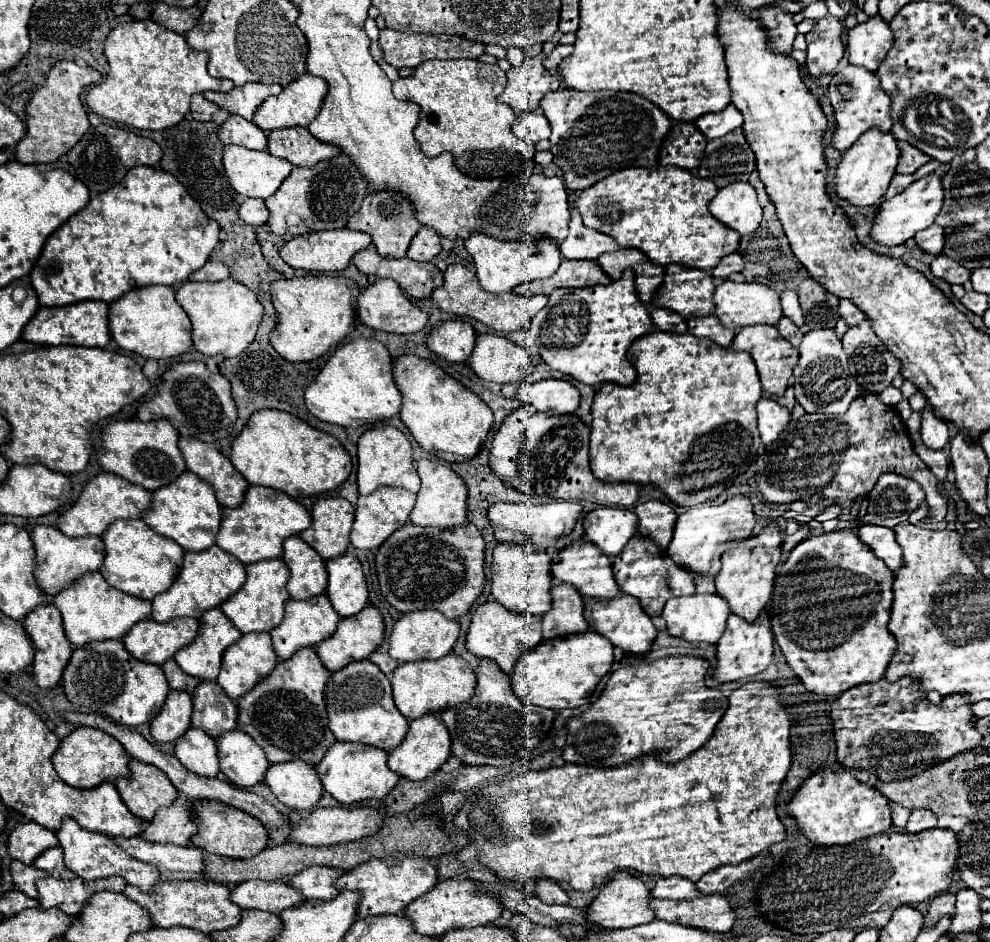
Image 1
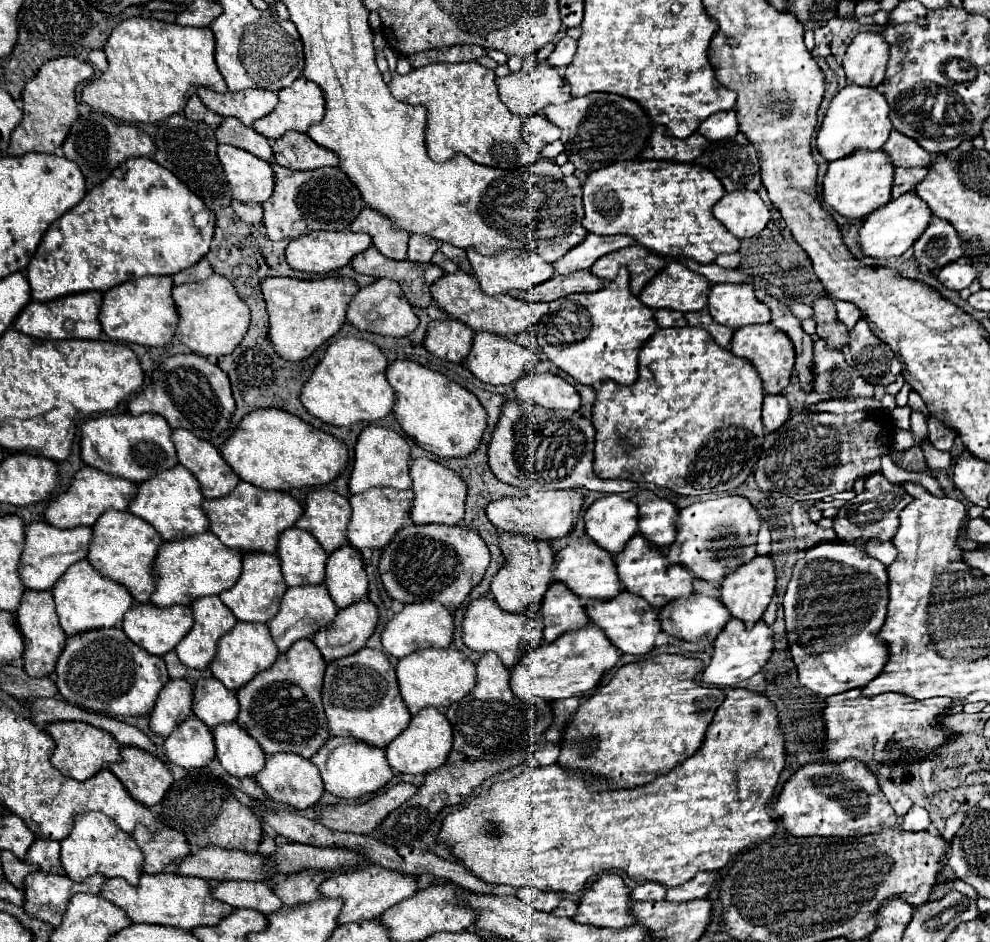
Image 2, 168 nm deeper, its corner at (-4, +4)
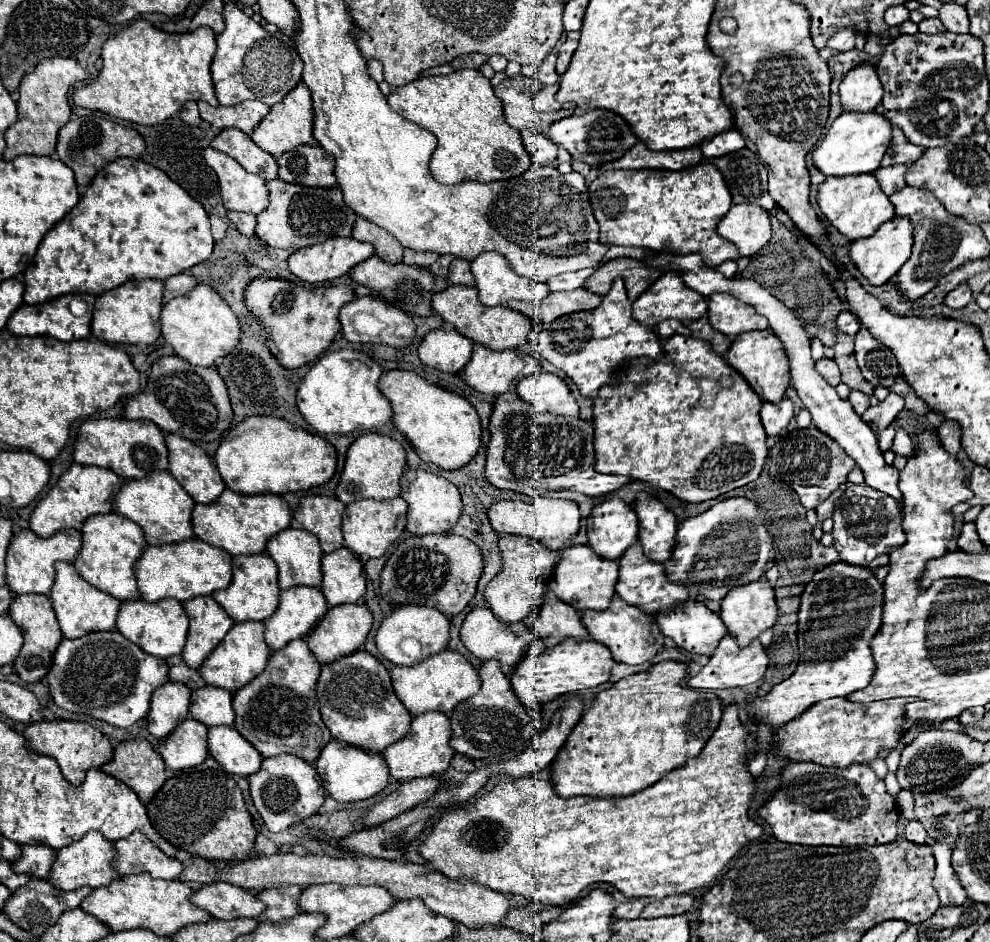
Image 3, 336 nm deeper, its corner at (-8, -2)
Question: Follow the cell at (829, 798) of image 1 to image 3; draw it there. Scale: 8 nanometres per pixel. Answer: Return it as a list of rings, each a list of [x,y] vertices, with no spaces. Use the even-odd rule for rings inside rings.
[[[792,762],[782,770],[780,790],[758,810],[780,842],[806,846],[888,844],[898,836],[898,810],[884,782],[868,764],[826,768],[814,762]]]

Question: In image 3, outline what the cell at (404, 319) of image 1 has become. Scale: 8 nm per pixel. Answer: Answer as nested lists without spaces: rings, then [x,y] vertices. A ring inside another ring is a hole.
[[[364,296],[364,298],[354,298],[350,304],[346,304],[340,310],[340,324],[342,324],[342,334],[348,342],[378,342],[378,344],[388,344],[394,348],[408,346],[414,340],[416,334],[416,324],[400,308],[390,306],[382,298],[376,296]],[[358,312],[370,312],[378,320],[382,320],[384,328],[378,336],[368,336],[368,334],[358,334],[354,330],[354,316]]]

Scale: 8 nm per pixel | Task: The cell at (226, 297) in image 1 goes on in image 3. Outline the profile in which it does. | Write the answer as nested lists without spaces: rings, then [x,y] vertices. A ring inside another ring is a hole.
[[[198,284],[194,290],[166,302],[160,316],[160,328],[176,354],[194,366],[212,366],[218,358],[230,354],[242,336],[242,326],[236,314],[208,284]]]

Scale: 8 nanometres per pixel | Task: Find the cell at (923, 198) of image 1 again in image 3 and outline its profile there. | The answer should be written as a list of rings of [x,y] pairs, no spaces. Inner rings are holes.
[[[894,216],[890,222],[884,222],[872,236],[854,240],[850,246],[850,258],[858,266],[858,270],[870,280],[870,284],[878,286],[888,282],[902,268],[902,264],[910,258],[912,244],[914,244],[914,224],[910,222],[908,216]]]

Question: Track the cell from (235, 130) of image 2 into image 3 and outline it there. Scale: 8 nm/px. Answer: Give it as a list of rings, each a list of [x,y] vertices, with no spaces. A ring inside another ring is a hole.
[[[238,128],[222,130],[210,144],[214,150],[220,150],[224,154],[230,154],[234,160],[242,164],[248,172],[254,172],[262,176],[264,180],[274,180],[278,176],[278,162],[274,156],[258,148],[248,134],[244,134]]]

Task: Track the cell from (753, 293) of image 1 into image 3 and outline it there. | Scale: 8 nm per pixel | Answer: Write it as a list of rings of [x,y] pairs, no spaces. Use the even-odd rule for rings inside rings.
[[[726,292],[712,294],[708,298],[708,320],[718,332],[730,338],[742,332],[768,328],[768,320],[762,314]]]

